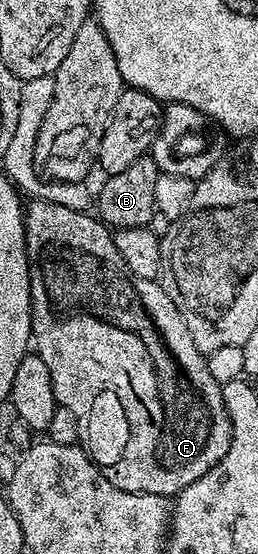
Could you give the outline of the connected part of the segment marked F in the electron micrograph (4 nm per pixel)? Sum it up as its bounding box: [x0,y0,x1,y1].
[23,197,231,496]

